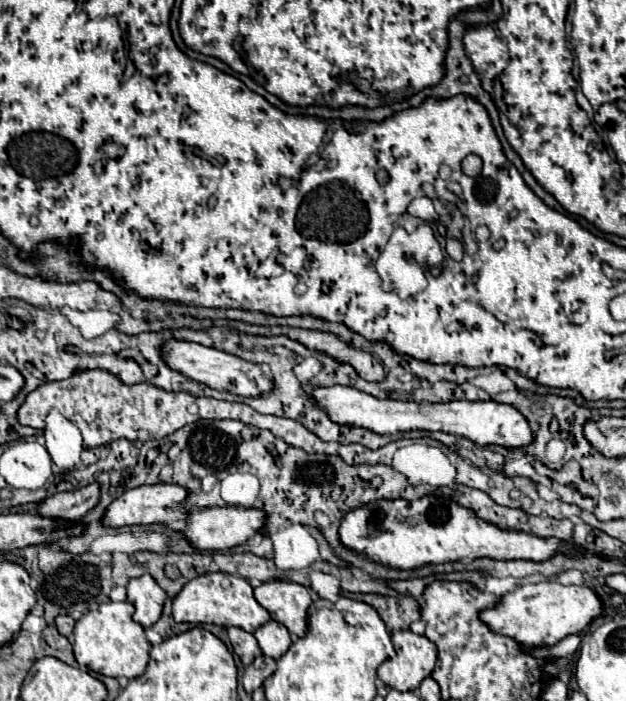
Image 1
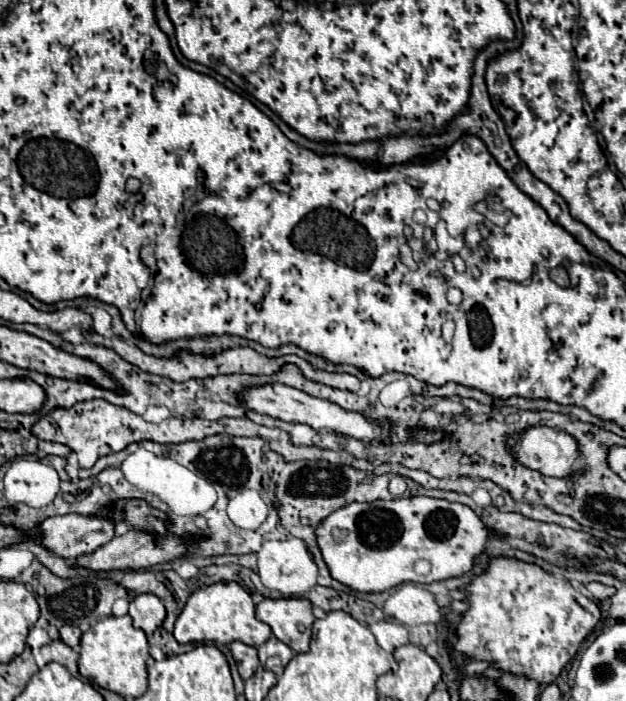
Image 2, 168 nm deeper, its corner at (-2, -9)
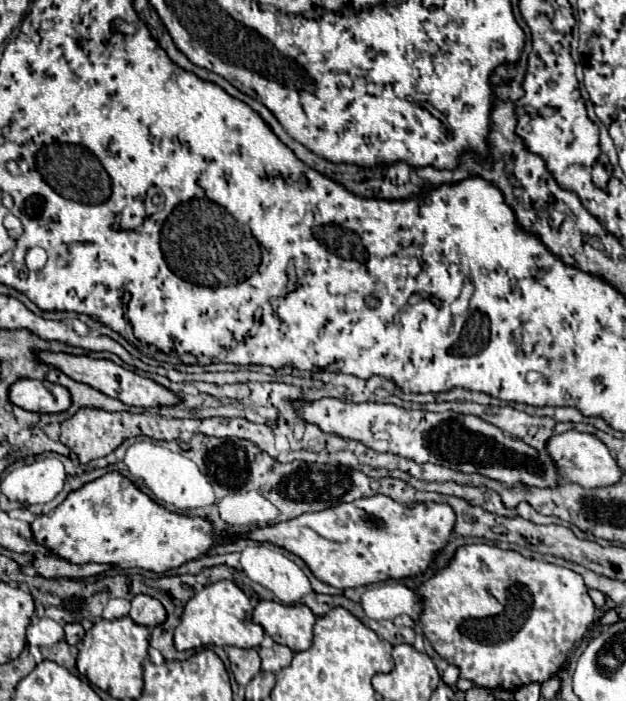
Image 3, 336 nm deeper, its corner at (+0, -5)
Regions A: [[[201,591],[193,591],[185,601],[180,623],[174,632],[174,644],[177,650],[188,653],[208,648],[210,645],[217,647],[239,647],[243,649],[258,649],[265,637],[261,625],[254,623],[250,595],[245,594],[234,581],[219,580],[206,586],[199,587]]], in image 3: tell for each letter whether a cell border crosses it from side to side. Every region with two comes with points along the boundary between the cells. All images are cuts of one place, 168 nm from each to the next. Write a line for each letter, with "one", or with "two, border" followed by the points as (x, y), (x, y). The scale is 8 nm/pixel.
A: one

